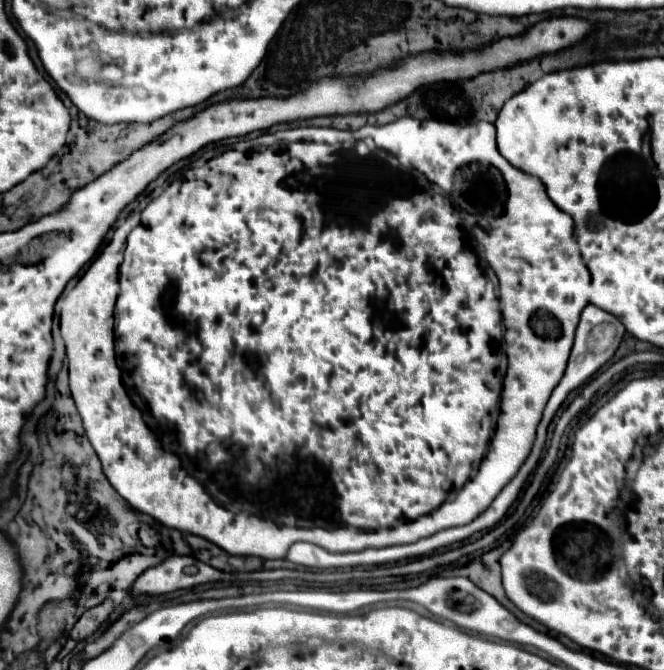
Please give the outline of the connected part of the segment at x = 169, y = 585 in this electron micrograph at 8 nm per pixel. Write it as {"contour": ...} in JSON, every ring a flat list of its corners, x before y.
{"contour":[[170,555,162,563,146,569,134,581,134,591,162,595,176,589,194,587,206,581,220,581,226,577,228,575,224,571,214,569,192,555]]}

